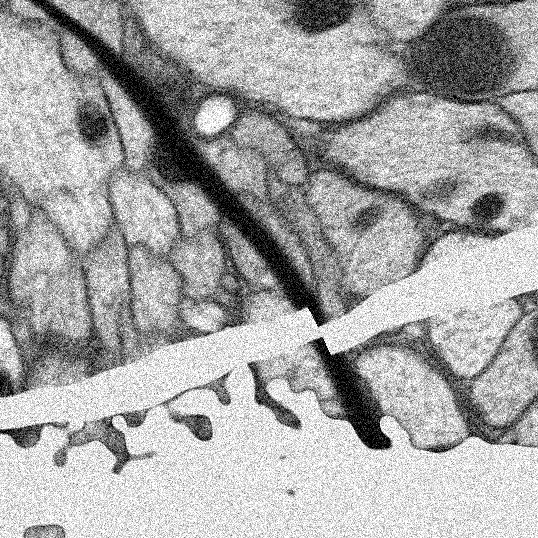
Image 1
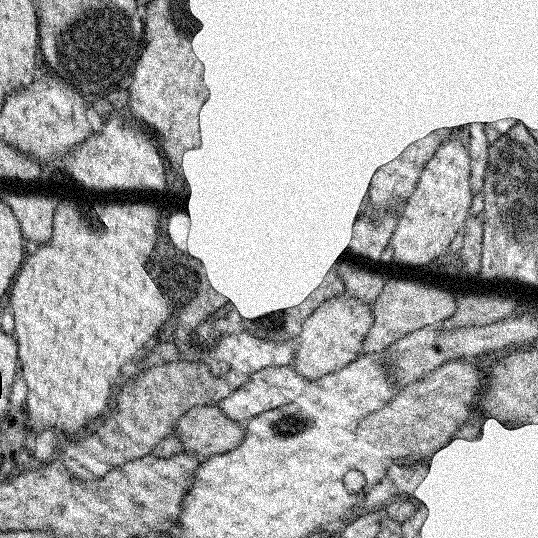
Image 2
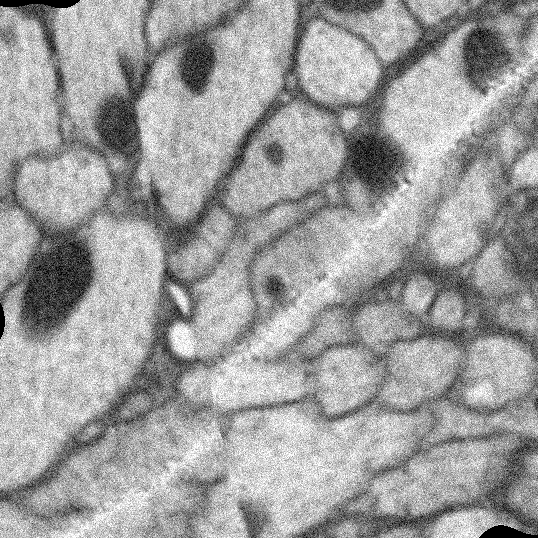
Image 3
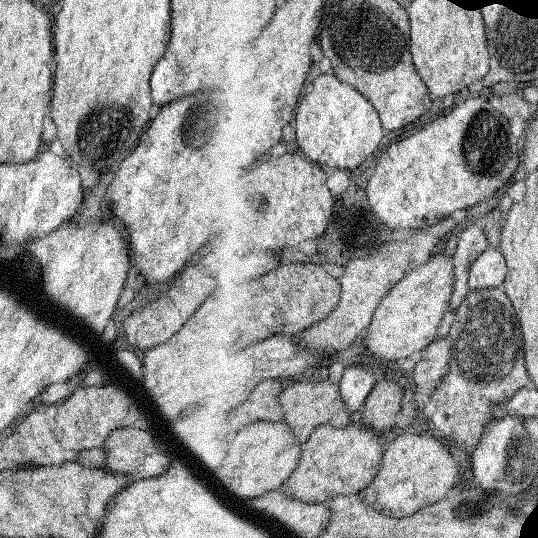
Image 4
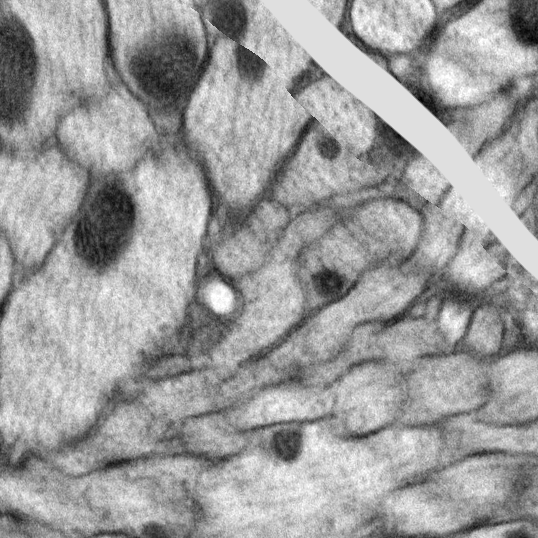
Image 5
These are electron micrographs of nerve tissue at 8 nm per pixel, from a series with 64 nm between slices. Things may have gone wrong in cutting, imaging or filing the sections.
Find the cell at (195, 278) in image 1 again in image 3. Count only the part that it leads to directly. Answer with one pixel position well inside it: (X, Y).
(381, 323)

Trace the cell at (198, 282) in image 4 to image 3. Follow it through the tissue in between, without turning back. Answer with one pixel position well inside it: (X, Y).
(201, 257)

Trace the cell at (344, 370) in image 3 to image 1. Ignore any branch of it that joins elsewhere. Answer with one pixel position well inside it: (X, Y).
(144, 216)

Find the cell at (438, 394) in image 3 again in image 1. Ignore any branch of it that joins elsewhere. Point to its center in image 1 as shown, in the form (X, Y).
(154, 285)

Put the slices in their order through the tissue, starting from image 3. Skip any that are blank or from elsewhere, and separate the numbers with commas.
3, 4, 5, 2, 1

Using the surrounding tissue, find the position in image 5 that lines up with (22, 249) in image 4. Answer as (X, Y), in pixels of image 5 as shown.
(110, 190)

